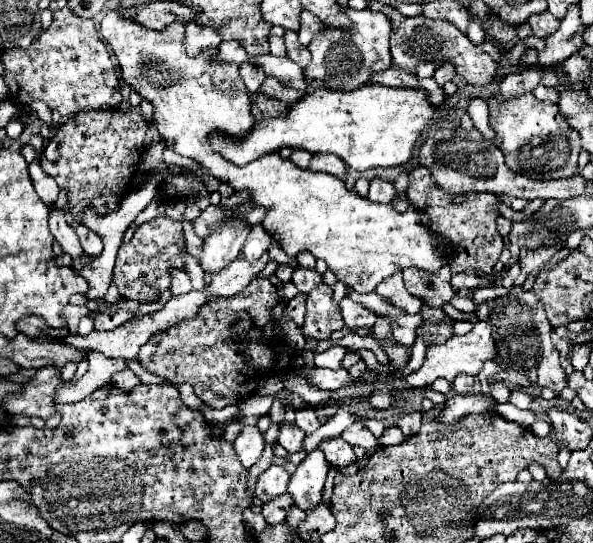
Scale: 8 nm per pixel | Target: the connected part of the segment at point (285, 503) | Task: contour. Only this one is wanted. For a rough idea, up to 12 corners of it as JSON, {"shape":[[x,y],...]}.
{"shape":[[285,492],[281,498],[263,504],[267,524],[277,526],[293,504]]}

